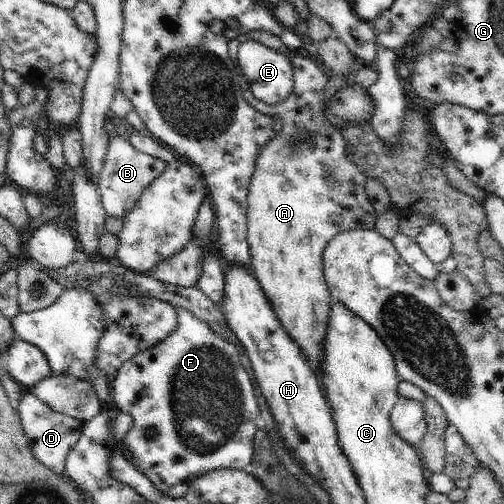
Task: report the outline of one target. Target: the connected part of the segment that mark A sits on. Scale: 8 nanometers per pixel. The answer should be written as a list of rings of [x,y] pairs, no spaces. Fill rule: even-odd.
[[[292,52],[293,89],[290,96],[279,105],[267,105],[252,96],[250,85],[240,68],[240,89],[244,100],[255,111],[271,117],[278,117],[283,129],[276,138],[262,147],[257,158],[249,193],[248,202],[248,244],[251,256],[251,267],[254,266],[256,280],[260,282],[266,298],[274,308],[274,314],[286,334],[302,351],[316,376],[322,374],[323,354],[329,312],[333,303],[323,269],[323,252],[331,238],[338,233],[352,230],[374,229],[378,214],[372,207],[364,191],[367,174],[347,159],[347,142],[336,127],[327,124],[323,115],[325,106],[325,86],[328,78],[312,59]],[[326,171],[332,172],[335,183],[326,179]]]

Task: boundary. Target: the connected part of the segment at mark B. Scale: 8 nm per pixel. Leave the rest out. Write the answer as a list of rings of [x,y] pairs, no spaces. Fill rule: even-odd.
[[[124,130],[123,133],[114,132],[110,135],[103,164],[104,168],[101,170],[97,181],[97,194],[104,207],[105,216],[112,216],[112,218],[126,217],[146,187],[160,178],[167,165],[163,160],[137,151],[129,142],[129,135]]]

